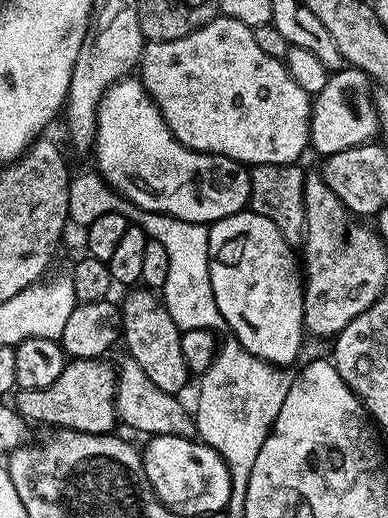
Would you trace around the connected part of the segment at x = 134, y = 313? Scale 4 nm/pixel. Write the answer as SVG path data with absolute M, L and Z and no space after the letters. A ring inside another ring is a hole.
M134 288L123 302L120 302L122 311L121 341L126 341L125 353L140 368L144 368L144 376L156 384L164 392L175 396L181 395L186 381L192 378L188 364L184 364L184 354L180 352L182 331L172 320L165 302L155 291L149 288Z

